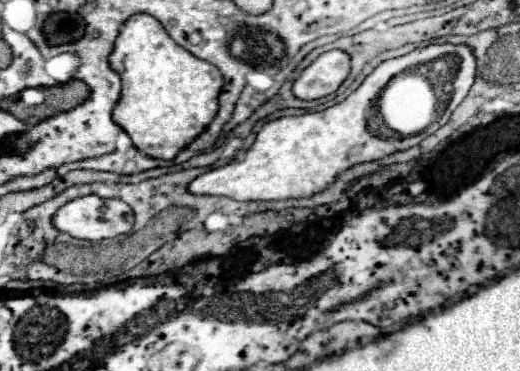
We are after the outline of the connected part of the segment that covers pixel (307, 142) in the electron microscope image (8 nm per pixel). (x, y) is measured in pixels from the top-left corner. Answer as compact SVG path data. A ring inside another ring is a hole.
M429 45L423 49L415 49L403 57L383 61L345 101L325 109L325 111L315 111L315 113L305 113L299 117L281 117L275 121L269 121L263 125L263 129L257 133L255 143L251 149L245 153L243 159L231 161L225 167L211 169L199 177L195 177L189 185L187 191L193 195L223 195L231 197L237 201L277 201L277 199L299 199L299 197L311 197L315 193L321 193L327 189L327 185L335 183L335 179L345 173L347 169L359 165L359 163L369 163L369 161L379 161L395 151L407 151L415 147L417 143L423 141L425 133L411 135L411 137L401 137L401 135L391 135L391 137L379 137L375 133L375 123L371 123L371 103L379 97L387 81L401 71L435 61L441 57L461 57L461 67L457 75L453 77L451 85L451 99L443 111L441 125L447 123L451 111L465 99L469 87L473 85L475 79L475 59L471 55L471 49L465 45Z

